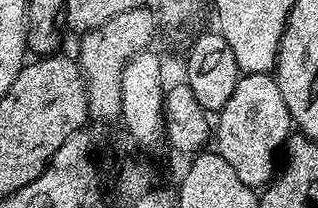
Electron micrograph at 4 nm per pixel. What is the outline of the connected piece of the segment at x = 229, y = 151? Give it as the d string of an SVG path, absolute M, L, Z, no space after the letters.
M244 73L238 79L227 106L215 116L215 151L234 168L236 176L254 190L264 189L279 168L279 157L295 125L283 102L276 75Z

